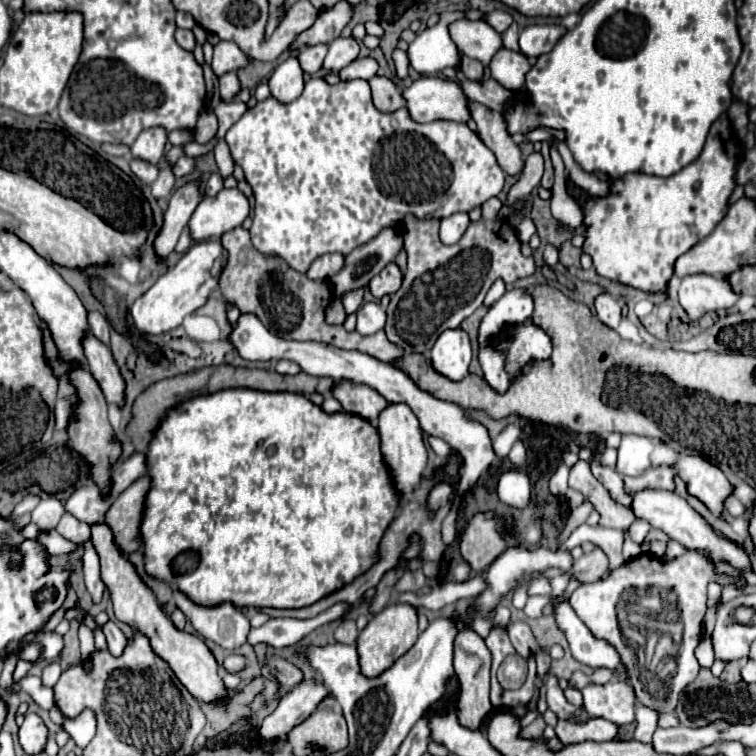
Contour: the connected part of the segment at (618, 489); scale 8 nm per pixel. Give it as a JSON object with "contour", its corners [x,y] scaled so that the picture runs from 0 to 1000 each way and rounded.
{"contour":[[[791,599],[786,602],[780,618],[783,618],[783,628],[807,649],[807,655],[810,655],[817,665],[833,671],[833,657],[828,657],[828,649],[825,649],[825,642],[823,642],[823,631],[820,631],[810,618],[796,615]]]}

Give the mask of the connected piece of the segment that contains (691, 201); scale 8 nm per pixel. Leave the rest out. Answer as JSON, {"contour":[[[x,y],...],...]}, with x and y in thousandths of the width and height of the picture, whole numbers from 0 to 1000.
{"contour":[[[958,149],[944,165],[939,165],[934,192],[923,213],[913,216],[907,224],[886,231],[886,234],[862,234],[852,229],[836,229],[807,239],[807,255],[802,261],[780,258],[770,247],[765,247],[757,237],[749,237],[749,250],[757,263],[765,266],[772,292],[772,324],[770,332],[783,340],[783,351],[794,366],[807,372],[833,377],[857,388],[881,388],[884,374],[892,364],[892,348],[899,337],[910,335],[923,319],[937,313],[944,300],[958,290],[966,274],[966,258],[974,247],[974,221],[976,221],[976,197],[981,197],[974,184],[966,157]]]}

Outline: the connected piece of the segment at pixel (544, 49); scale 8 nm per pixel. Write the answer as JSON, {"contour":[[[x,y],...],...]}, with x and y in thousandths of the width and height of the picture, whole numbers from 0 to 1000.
{"contour":[[[701,33],[688,44],[688,65],[698,75],[728,70],[733,60],[749,46],[743,33]]]}

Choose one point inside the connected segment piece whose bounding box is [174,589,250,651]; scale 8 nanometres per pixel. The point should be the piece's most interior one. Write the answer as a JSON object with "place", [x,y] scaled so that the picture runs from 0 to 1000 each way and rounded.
{"place":[296,825]}

